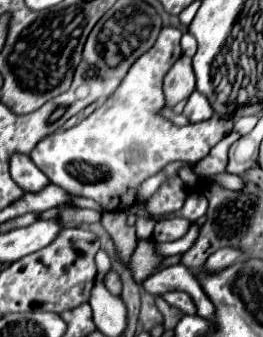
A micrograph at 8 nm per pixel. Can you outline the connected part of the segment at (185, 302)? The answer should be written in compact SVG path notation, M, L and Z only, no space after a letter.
M168 291L168 293L164 293L164 301L168 301L174 307L178 307L186 315L196 315L194 301L184 291Z

